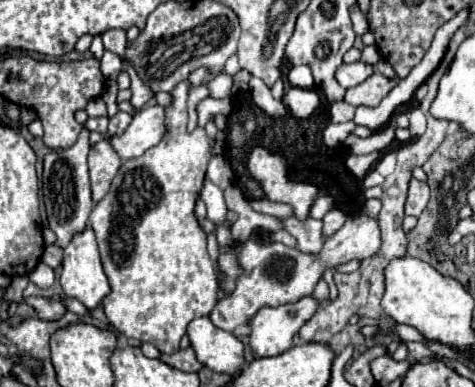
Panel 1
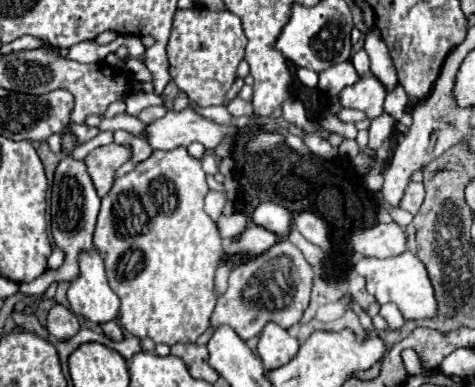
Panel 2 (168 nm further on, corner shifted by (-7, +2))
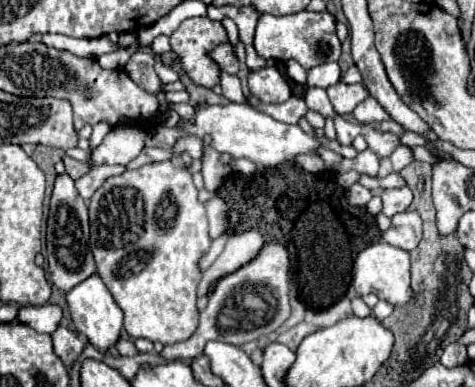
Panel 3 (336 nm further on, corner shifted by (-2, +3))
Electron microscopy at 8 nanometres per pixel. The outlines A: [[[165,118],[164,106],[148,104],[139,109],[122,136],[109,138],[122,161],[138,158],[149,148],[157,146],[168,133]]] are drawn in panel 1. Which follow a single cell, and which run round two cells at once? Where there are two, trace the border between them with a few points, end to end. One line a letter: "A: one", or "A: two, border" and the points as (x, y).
A: one

